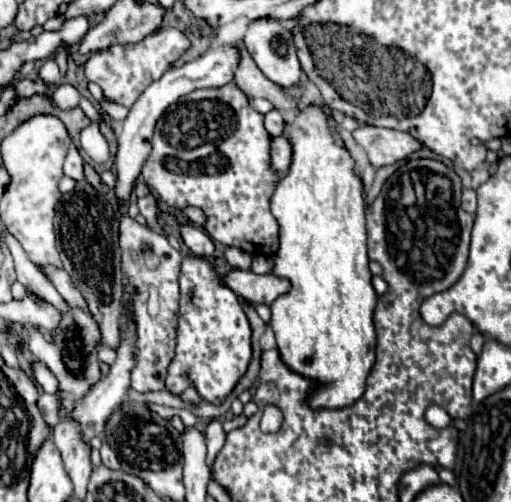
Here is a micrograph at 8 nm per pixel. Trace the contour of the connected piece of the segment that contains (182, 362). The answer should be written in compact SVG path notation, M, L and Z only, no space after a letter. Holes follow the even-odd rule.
M188 255L182 263L180 275L180 317L176 337L176 357L168 367L166 389L182 393L190 383L198 389L200 397L210 403L220 403L234 389L238 379L246 373L252 357L250 347L250 323L242 311L242 305L234 291L222 285L206 259ZM188 293L194 293L192 297Z

